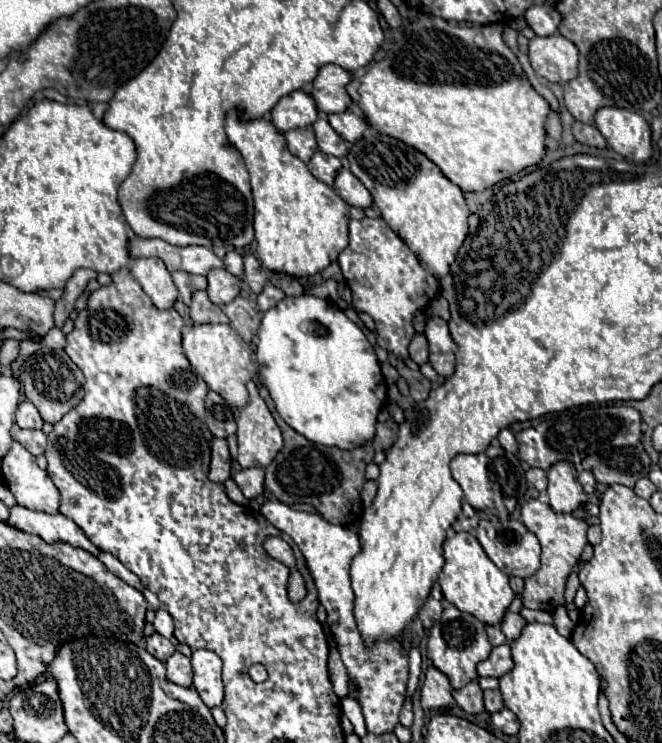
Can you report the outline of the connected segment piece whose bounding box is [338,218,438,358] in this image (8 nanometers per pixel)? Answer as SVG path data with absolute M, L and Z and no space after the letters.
M382 218L350 220L350 244L340 252L338 264L352 290L354 310L374 318L378 344L406 358L408 344L414 338L412 318L436 296L438 280L420 266L408 244Z

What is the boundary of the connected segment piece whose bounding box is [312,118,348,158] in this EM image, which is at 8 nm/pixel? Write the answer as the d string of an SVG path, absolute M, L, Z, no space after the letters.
M318 118L312 124L312 128L314 128L316 140L318 140L318 148L322 152L338 156L338 158L344 158L348 154L346 142L342 140L342 136L338 136L338 132L334 132L334 128L330 128L330 124L328 124L326 118Z

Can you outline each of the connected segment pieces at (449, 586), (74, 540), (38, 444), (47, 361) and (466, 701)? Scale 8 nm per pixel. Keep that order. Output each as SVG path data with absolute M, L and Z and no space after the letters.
M456 532L454 536L444 540L444 568L438 576L438 584L450 604L490 626L500 626L514 598L514 592L508 584L508 576L494 566L494 562L478 544L476 536L468 532Z
M16 504L14 508L10 508L10 518L8 524L16 526L18 530L30 532L30 534L38 534L42 540L46 542L58 542L64 540L72 546L80 546L86 552L98 556L100 550L88 540L88 536L82 532L82 528L78 528L78 524L74 524L74 520L58 514L46 514L46 512L38 512L38 510L30 510L30 508L22 508L20 504Z
M14 424L12 426L12 438L18 440L34 456L44 454L44 450L46 450L46 434L42 430L24 430L24 428L18 428Z
M38 350L34 352L24 368L20 368L20 384L24 388L26 398L38 408L44 422L56 424L62 420L64 414L68 414L84 396L84 374L82 370L70 360L70 356L64 350Z
M468 682L464 688L454 690L454 700L458 702L458 706L466 712L466 714L480 714L484 712L484 694L482 688L478 686L478 682Z

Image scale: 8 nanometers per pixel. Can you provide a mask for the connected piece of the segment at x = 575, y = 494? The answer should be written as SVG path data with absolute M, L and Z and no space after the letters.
M558 462L548 470L548 496L550 508L558 514L572 514L586 502L586 494L570 462Z

